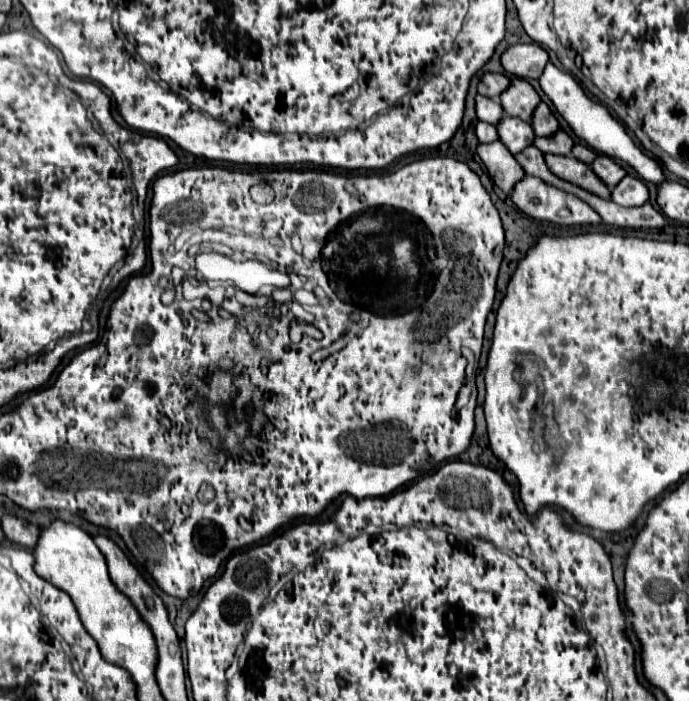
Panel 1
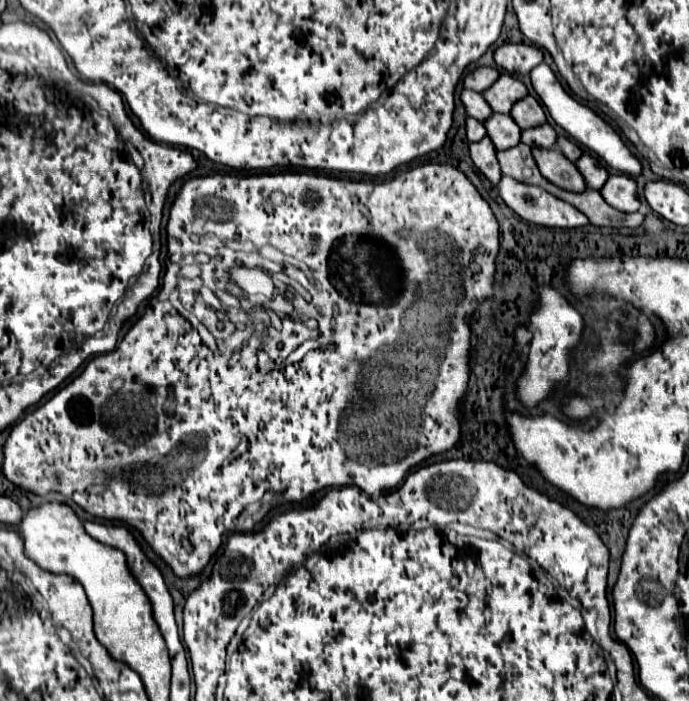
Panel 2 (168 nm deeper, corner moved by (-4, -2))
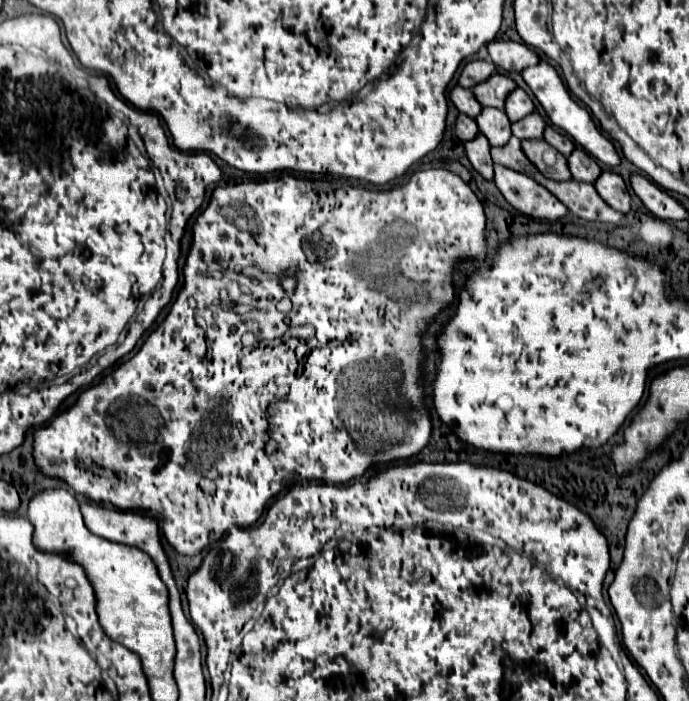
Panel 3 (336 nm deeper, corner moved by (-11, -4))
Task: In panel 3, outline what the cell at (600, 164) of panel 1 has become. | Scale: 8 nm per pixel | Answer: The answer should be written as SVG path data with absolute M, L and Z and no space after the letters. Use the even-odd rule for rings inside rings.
M574 148L572 154L566 158L568 160L568 168L570 168L570 174L572 178L580 180L580 182L594 182L596 176L600 176L600 166L598 162L588 154L584 152L582 148Z

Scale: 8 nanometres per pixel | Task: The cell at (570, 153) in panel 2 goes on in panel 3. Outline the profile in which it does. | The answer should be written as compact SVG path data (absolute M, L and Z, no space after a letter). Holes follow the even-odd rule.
M548 126L548 128L544 130L544 140L546 140L550 146L554 146L560 154L564 154L564 156L568 156L568 154L574 150L574 142L572 142L564 132L560 132L560 130L552 128L552 126Z

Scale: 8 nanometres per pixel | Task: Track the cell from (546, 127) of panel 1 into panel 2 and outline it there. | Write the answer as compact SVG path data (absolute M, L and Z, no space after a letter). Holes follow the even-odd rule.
M527 96L523 98L521 102L517 102L511 110L511 116L515 118L515 122L527 130L527 128L533 128L533 126L543 126L547 122L547 116L545 116L545 110L541 108L541 104L533 98L533 96Z

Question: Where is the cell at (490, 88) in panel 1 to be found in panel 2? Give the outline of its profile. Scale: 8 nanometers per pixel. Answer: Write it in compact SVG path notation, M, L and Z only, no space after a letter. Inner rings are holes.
M481 66L481 68L477 68L477 70L473 70L469 76L465 76L465 80L463 80L463 86L467 88L467 90L475 90L475 92L485 92L489 86L493 86L493 82L497 82L497 78L499 78L499 70L495 70L495 68L485 68L485 66Z

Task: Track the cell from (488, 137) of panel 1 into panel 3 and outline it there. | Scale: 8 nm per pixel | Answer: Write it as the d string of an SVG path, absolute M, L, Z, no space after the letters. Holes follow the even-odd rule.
M458 114L454 132L456 132L456 136L458 136L460 140L472 140L472 136L476 136L476 132L478 132L474 118L470 118L470 116L466 116L466 114Z

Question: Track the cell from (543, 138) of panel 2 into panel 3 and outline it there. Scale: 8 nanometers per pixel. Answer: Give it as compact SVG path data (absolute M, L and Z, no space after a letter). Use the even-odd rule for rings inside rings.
M532 112L512 124L512 134L520 140L532 140L532 138L542 138L544 128L546 128L546 124L544 124L542 116L538 112Z

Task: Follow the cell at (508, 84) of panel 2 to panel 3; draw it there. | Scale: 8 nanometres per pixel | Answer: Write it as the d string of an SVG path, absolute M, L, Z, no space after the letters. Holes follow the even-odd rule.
M492 74L488 80L484 80L482 84L476 84L472 88L474 98L482 104L482 106L492 106L492 108L500 108L504 106L504 96L516 88L516 84L504 76L504 74Z

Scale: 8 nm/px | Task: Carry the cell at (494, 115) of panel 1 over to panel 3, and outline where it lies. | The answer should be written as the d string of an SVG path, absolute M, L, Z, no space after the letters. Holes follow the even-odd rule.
M454 86L450 90L450 100L462 114L468 114L472 118L476 118L480 114L480 110L482 110L478 100L472 96L472 92L466 90L466 88L460 88L460 86Z

